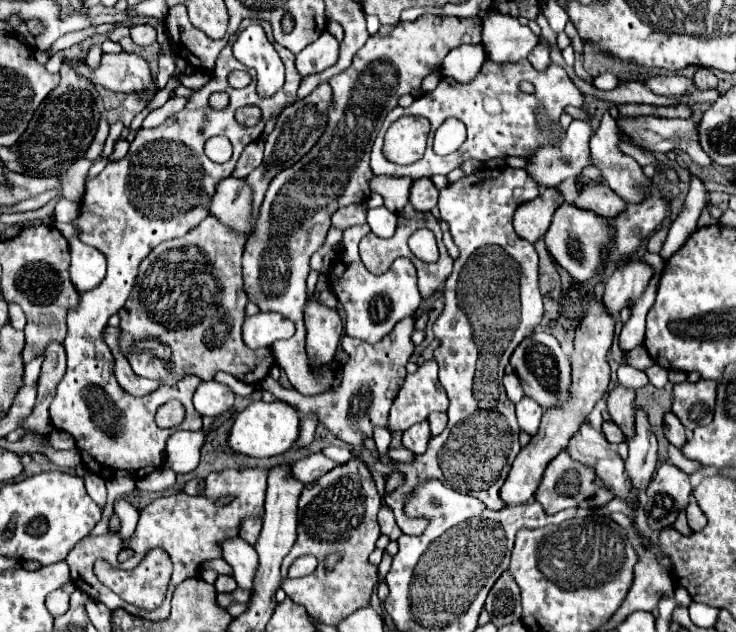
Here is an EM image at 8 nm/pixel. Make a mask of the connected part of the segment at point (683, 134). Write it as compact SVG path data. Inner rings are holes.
M640 116L640 118L618 118L618 126L626 132L626 136L652 152L668 152L682 150L696 164L710 166L712 160L702 152L700 142L696 140L696 128L700 124L700 116L690 116L686 120L670 120L656 116Z

